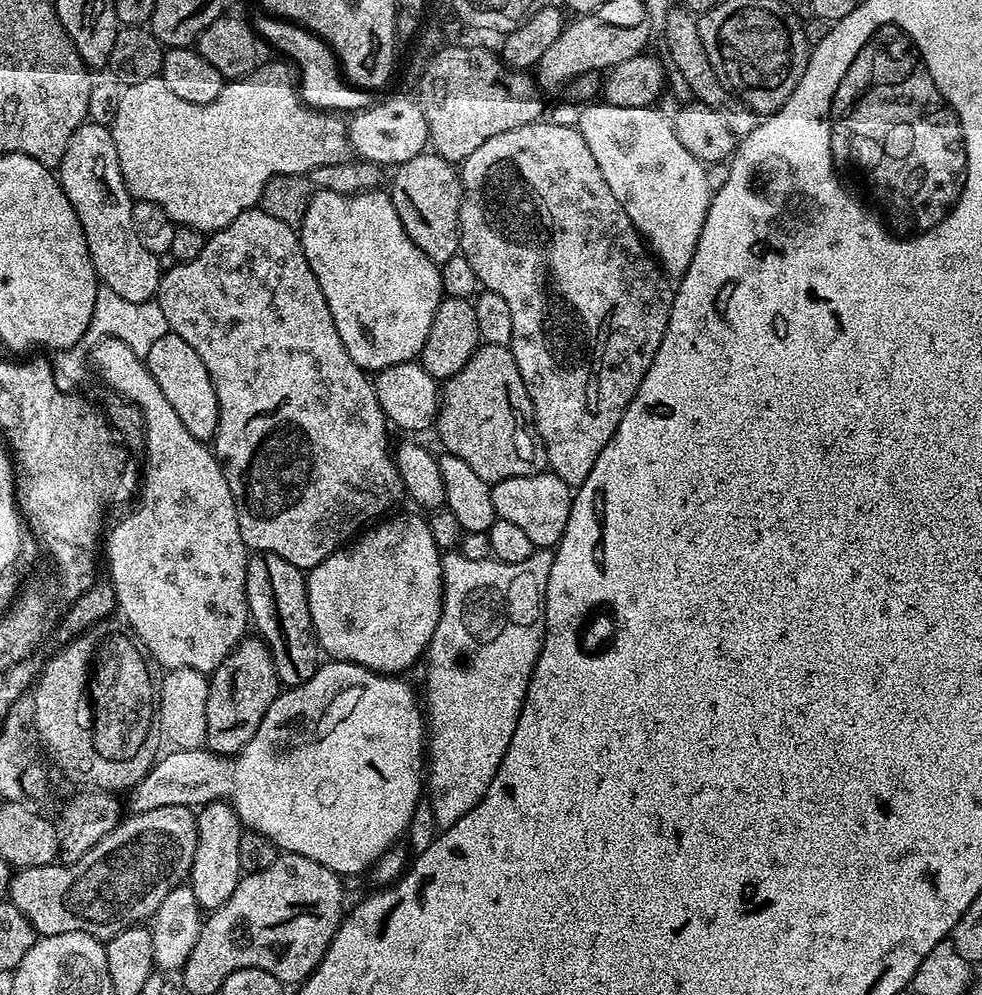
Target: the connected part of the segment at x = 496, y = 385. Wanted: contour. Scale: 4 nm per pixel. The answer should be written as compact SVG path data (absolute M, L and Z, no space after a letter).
M481 343L466 366L462 366L462 370L458 370L458 374L449 380L443 381L434 432L440 435L444 443L443 451L447 455L462 458L462 462L467 462L474 469L474 474L478 474L478 478L487 484L529 476L548 468L548 459L538 443L532 399L526 390L526 382L522 382L522 374L518 374L518 362L514 362L514 354L509 346Z

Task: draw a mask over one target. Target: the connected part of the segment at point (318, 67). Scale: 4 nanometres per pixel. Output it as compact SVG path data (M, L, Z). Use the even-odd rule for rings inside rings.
M260 12L259 15L252 20L252 26L255 33L263 40L263 38L276 49L280 50L282 53L286 54L288 57L292 58L294 61L298 62L298 68L300 70L300 76L298 72L298 78L300 78L300 93L301 100L309 106L321 111L331 111L331 112L343 112L342 110L350 110L349 112L363 111L366 108L372 106L374 98L369 91L365 89L358 89L353 85L345 82L343 78L341 69L339 67L339 61L333 54L331 48L328 47L319 36L314 35L310 31L306 31L305 28L300 25L294 24L291 21L281 20L279 17L269 16L267 13Z

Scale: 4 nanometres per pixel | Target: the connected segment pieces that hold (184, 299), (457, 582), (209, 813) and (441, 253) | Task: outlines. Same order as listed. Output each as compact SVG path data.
M258 206L238 214L230 226L211 233L205 239L204 249L198 258L190 262L176 262L171 266L173 268L169 272L167 269L160 277L160 288L156 291L155 299L162 314L166 314L168 330L182 338L182 342L194 346L198 358L202 358L202 366L206 366L212 379L220 407L214 451L230 486L230 494L234 494L234 506L244 544L252 552L278 554L278 558L286 558L286 562L302 570L310 570L334 554L337 548L349 543L369 522L380 518L375 516L388 511L391 513L391 508L399 502L400 496L402 500L405 495L404 479L398 474L390 444L388 448L390 424L380 408L373 381L369 373L358 367L350 354L346 354L346 346L342 346L342 338L338 338L338 326L334 326L330 306L326 306L326 294L322 294L322 286L318 286L318 278L314 278L310 262L306 262L297 229L286 226L286 222L278 222L278 218L270 218L270 214Z
M448 550L443 553L440 565L442 566L442 574L444 575L444 597L442 598L442 614L438 618L438 626L434 626L434 634L428 643L428 650L426 653L426 661L428 660L428 673L424 676L424 692L428 695L428 704L426 700L426 804L432 807L432 816L440 823L441 829L446 829L454 822L458 822L458 818L462 818L471 810L476 803L479 802L486 794L486 790L490 786L490 782L494 782L494 774L498 774L498 766L502 762L502 758L506 754L506 750L510 746L510 738L514 738L514 730L518 726L518 718L520 711L524 705L524 699L528 693L528 683L532 677L532 671L536 665L536 659L540 653L540 647L544 641L544 603L546 602L546 578L550 578L550 566L552 565L553 553L548 550L534 550L530 554L530 558L526 558L526 562L502 562L501 560L471 560L465 556L461 556L459 551Z
M227 802L205 804L196 812L198 846L194 850L194 862L190 873L190 885L201 909L221 907L238 886L242 873L238 862L238 842L242 825L232 805Z
M431 150L419 152L414 158L395 165L392 176L390 195L394 202L394 210L398 210L398 218L402 218L402 226L406 234L436 265L445 264L460 252L460 199L464 196L464 187L460 185L460 173L453 161L436 155Z

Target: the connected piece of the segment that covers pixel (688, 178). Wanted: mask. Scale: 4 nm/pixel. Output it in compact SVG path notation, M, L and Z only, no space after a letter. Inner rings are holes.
M590 102L581 108L580 117L574 120L575 127L579 128L582 138L586 138L586 146L590 146L590 154L594 154L594 159L598 161L598 170L602 170L602 178L606 178L614 198L618 198L622 210L626 210L630 222L665 273L672 278L684 276L690 266L690 258L694 258L698 234L702 234L702 222L706 222L706 210L712 201L713 192L707 188L707 167L694 158L694 154L690 154L682 142L678 142L672 120L664 117L659 107Z

